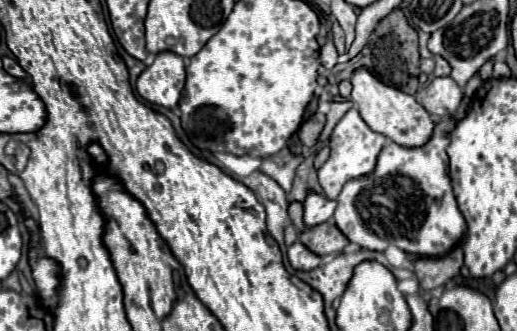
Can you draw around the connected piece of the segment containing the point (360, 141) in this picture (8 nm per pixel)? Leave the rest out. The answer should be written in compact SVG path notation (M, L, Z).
M349 109L343 115L343 119L335 125L331 141L329 141L331 155L319 169L319 183L323 187L323 193L329 199L335 199L349 179L361 177L361 175L373 171L373 165L377 163L377 153L385 147L385 143L387 143L387 139L381 133L371 131L369 125L361 119L357 109Z

